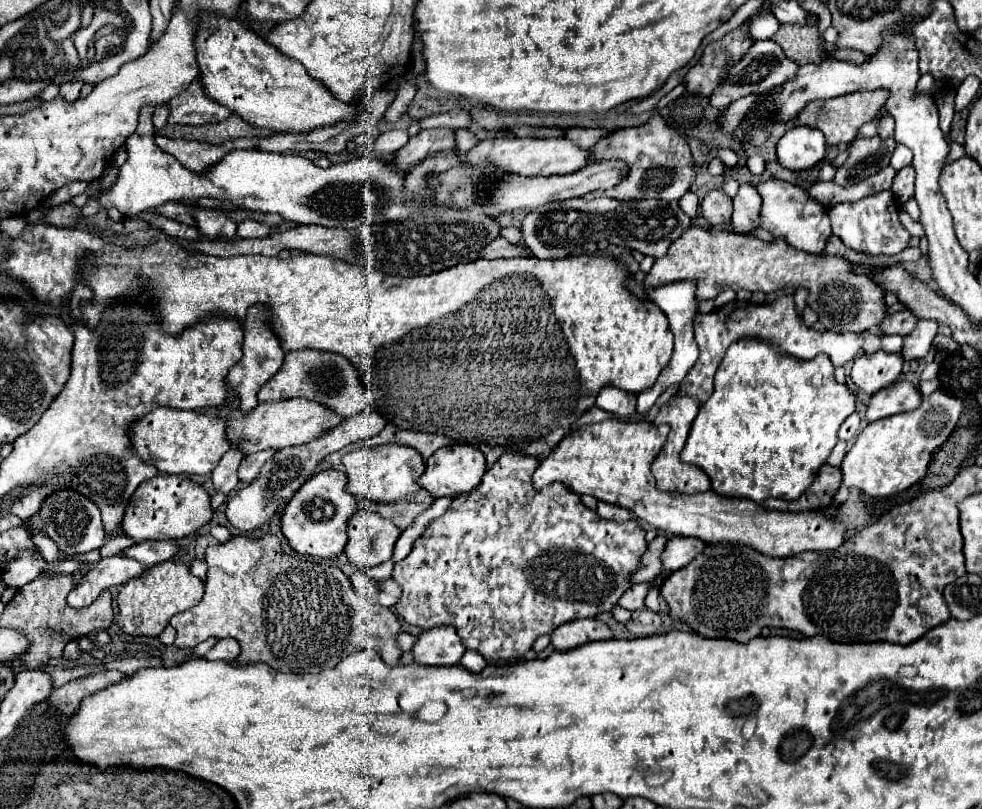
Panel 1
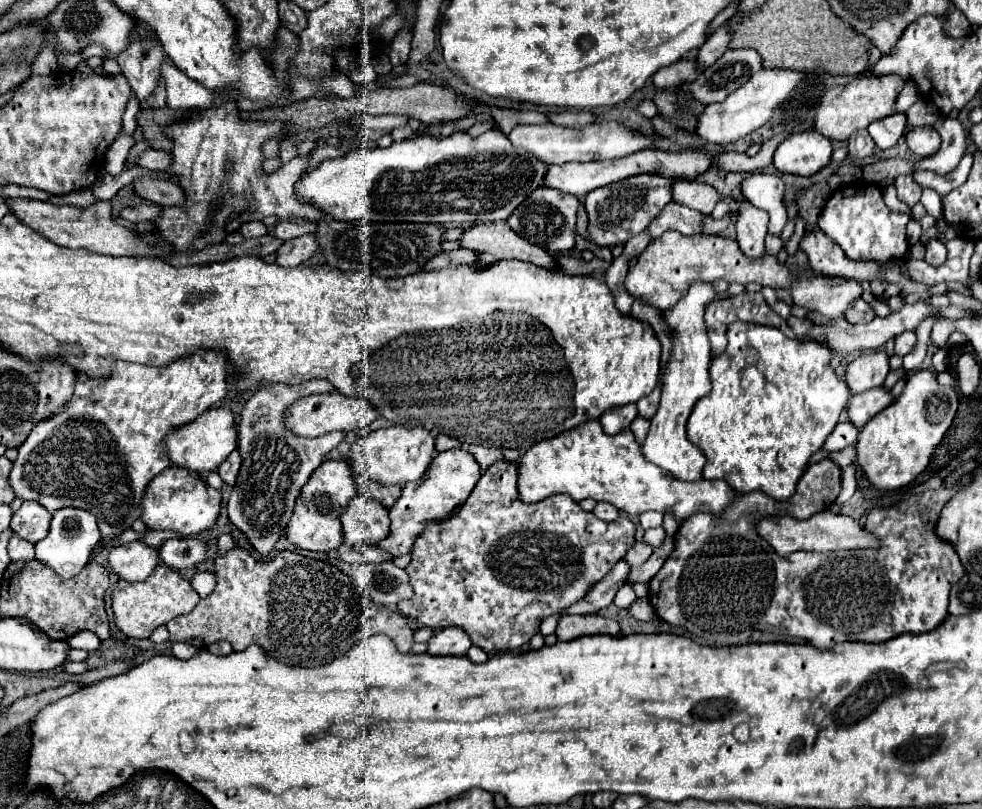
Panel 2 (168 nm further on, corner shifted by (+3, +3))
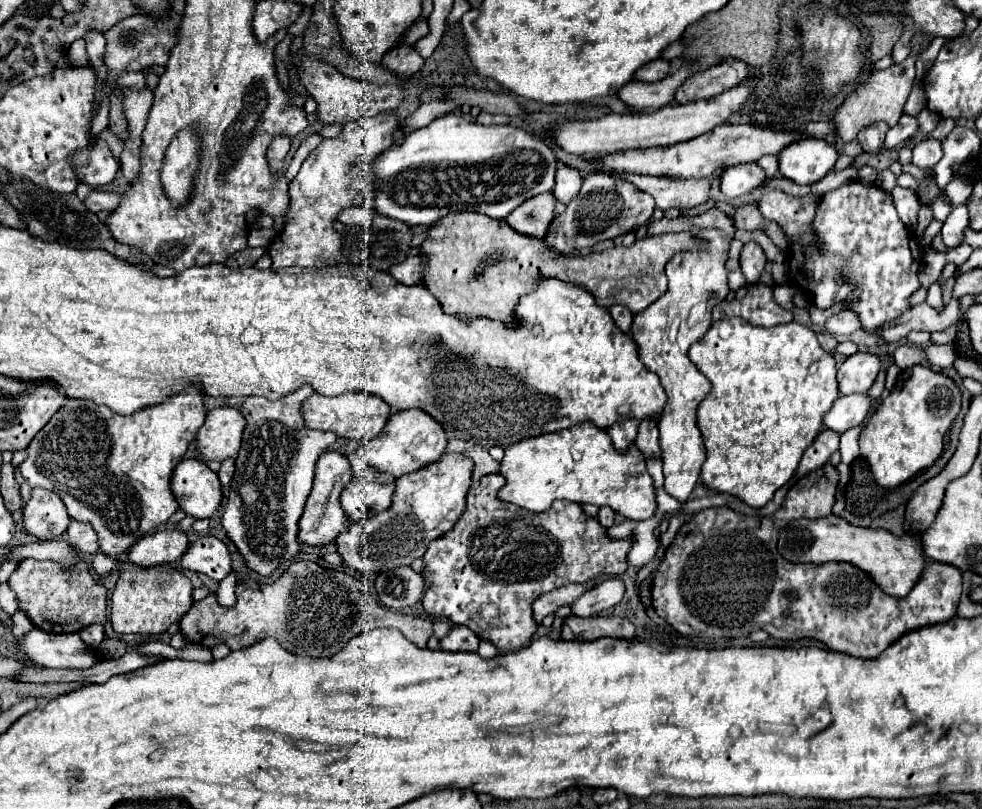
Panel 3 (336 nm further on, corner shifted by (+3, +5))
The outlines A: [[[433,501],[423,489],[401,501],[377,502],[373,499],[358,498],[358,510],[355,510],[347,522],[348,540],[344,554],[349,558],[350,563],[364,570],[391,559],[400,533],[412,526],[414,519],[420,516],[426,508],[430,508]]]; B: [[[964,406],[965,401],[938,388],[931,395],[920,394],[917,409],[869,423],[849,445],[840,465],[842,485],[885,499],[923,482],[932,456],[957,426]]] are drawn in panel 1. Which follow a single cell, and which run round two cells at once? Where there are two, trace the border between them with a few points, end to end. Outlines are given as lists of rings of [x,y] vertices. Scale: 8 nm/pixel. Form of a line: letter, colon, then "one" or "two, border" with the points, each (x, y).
A: two, border (358, 508), (364, 507), (378, 512), (385, 518), (388, 518), (402, 531)
B: one

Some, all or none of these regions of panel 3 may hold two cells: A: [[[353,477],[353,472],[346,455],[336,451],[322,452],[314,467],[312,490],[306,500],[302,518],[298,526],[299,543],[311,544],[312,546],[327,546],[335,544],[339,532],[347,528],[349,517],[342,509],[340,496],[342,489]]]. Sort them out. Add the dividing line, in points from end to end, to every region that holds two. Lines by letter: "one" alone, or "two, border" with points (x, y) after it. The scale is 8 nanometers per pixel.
A: one

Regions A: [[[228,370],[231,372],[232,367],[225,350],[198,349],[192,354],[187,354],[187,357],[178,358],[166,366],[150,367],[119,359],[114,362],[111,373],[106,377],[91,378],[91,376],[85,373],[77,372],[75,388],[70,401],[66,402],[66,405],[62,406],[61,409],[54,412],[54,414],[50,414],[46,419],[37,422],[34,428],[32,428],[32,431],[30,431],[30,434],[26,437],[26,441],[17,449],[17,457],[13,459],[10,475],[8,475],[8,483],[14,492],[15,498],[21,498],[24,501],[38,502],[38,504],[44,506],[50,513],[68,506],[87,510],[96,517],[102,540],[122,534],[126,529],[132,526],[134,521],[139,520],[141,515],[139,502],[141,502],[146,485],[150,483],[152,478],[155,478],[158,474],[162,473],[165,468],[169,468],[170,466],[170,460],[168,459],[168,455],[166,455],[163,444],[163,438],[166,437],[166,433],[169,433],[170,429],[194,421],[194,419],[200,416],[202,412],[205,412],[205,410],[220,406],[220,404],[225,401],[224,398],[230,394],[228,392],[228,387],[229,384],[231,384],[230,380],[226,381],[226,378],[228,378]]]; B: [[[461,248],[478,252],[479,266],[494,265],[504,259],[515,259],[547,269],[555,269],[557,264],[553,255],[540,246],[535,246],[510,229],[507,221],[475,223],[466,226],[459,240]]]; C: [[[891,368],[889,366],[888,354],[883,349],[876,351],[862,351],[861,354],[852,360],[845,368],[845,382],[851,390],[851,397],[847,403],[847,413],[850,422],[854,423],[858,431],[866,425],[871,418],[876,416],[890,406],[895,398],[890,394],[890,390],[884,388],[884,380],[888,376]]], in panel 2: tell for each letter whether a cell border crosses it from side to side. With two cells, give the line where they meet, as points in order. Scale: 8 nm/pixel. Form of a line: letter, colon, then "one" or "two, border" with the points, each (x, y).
A: one
B: one
C: two, border (882, 386), (880, 385), (851, 395)

